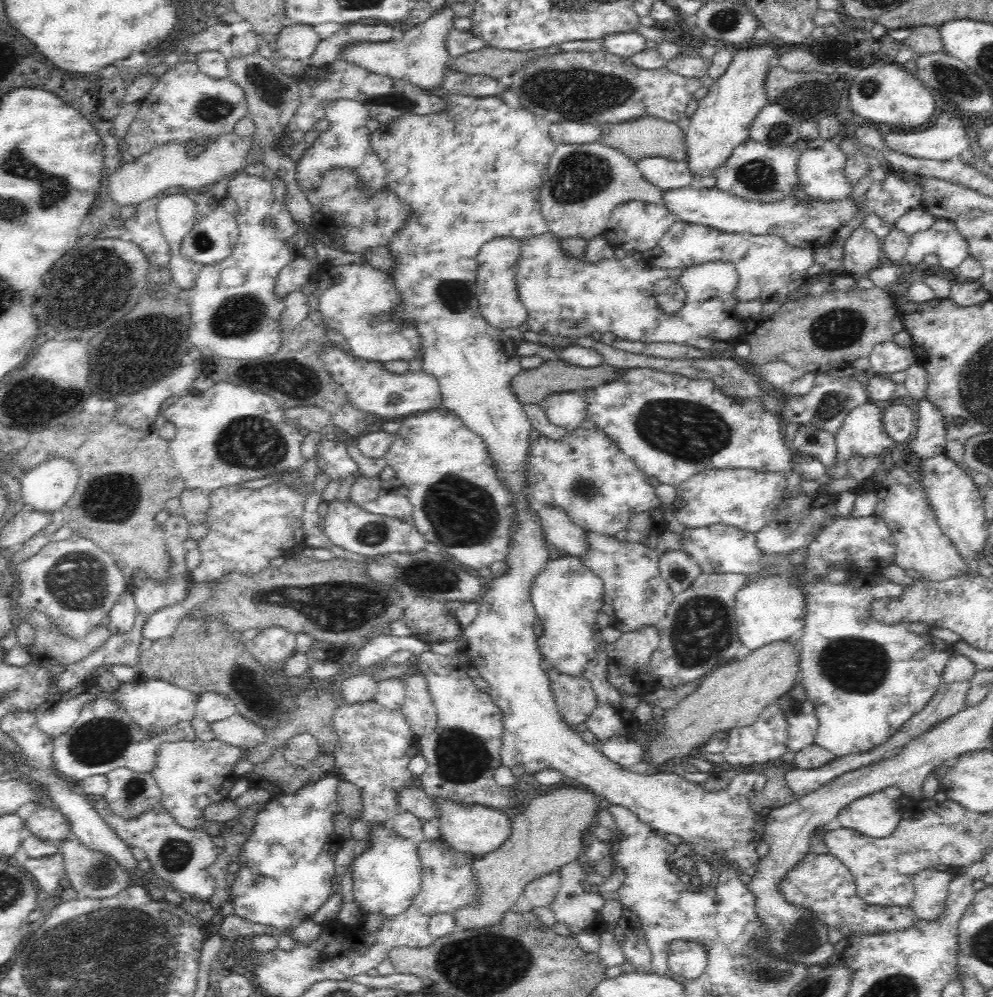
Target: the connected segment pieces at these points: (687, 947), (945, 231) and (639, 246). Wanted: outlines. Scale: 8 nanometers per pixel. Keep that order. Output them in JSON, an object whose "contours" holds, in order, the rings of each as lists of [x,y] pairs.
{"contours":[[[[674,940],[669,946],[669,969],[683,979],[696,978],[704,972],[707,956],[700,943]]],[[[938,218],[930,230],[911,237],[905,260],[910,266],[918,266],[928,253],[939,258],[942,268],[956,268],[969,255],[968,241],[947,218]]],[[[641,201],[624,202],[612,210],[605,226],[604,236],[614,248],[622,248],[630,256],[634,252],[643,253],[658,246],[666,231],[678,221],[680,217],[668,210],[665,204],[656,205]]]]}

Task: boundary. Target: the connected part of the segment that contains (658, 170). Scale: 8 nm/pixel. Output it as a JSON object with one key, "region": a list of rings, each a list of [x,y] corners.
{"region":[[[650,157],[635,161],[635,165],[646,182],[665,193],[694,185],[685,159],[672,161],[667,158]]]}

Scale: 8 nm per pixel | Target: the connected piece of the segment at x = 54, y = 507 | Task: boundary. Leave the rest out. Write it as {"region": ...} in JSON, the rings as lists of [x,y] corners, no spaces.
{"region":[[[51,459],[38,466],[20,480],[23,506],[58,517],[74,494],[78,478],[76,472],[76,467],[64,459]]]}

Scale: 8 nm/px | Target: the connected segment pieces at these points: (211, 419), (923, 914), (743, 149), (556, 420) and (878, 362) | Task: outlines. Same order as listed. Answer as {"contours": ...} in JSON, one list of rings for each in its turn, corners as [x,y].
{"contours":[[[[220,382],[209,390],[193,392],[179,398],[178,404],[170,406],[163,416],[174,425],[174,438],[169,440],[169,452],[174,469],[181,474],[186,488],[200,489],[205,493],[223,486],[240,485],[274,472],[292,472],[306,462],[302,459],[303,437],[295,426],[284,420],[284,409],[262,390],[230,382]]],[[[932,868],[915,875],[914,900],[909,906],[916,913],[917,919],[930,920],[942,912],[954,876],[953,871],[938,872]]],[[[748,138],[733,150],[732,156],[720,170],[711,173],[717,180],[715,187],[752,200],[776,202],[792,195],[792,186],[798,184],[796,163],[806,149],[807,141],[802,139],[795,145],[772,147]]],[[[580,392],[552,394],[539,406],[550,425],[566,432],[579,429],[580,423],[586,420],[587,403]]],[[[894,340],[877,344],[870,352],[869,358],[869,372],[883,376],[906,372],[917,360],[912,346],[904,348]]]]}

